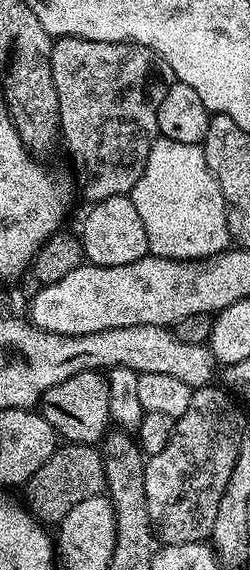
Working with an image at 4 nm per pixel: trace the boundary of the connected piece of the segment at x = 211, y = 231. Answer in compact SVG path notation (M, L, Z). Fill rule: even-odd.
M156 139L149 149L149 157L143 166L143 172L137 177L129 192L130 206L137 209L141 225L145 225L147 250L152 255L161 255L166 259L203 259L228 250L232 246L231 234L227 228L227 205L223 194L211 172L201 169L201 155L194 146L180 145L172 139Z

